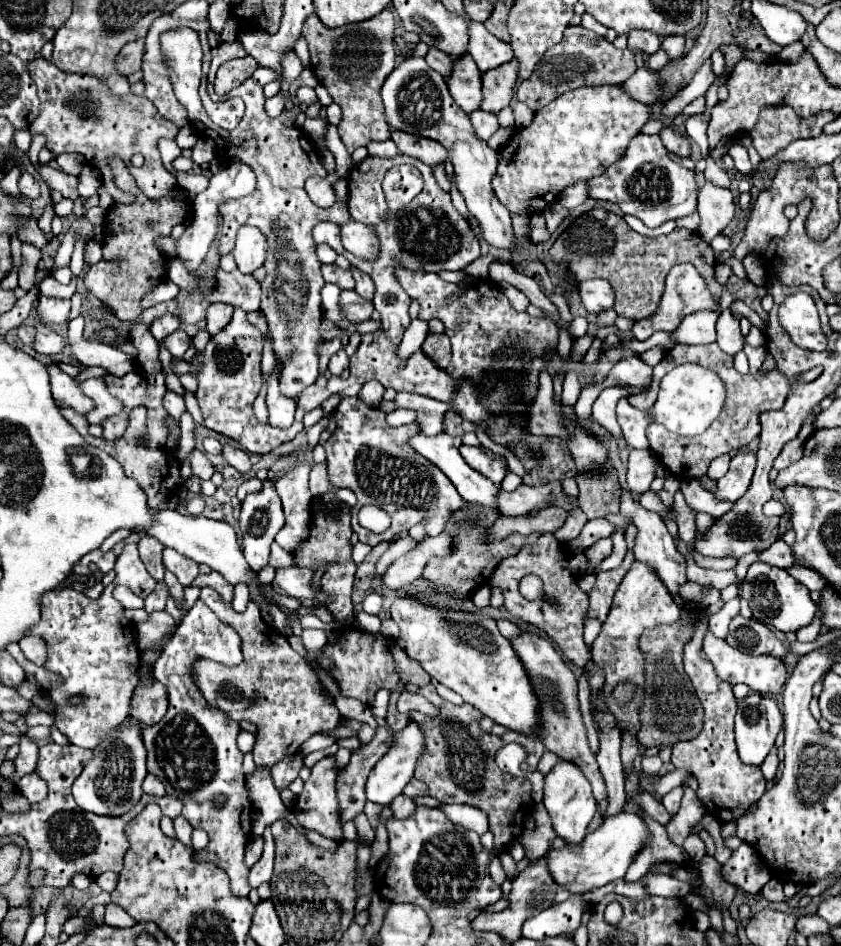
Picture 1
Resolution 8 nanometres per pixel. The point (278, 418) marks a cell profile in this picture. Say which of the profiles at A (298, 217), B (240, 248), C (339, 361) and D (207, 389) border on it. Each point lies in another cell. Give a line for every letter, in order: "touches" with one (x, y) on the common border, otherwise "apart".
A: touches (280, 385)
B: apart
C: apart
D: touches (281, 428)

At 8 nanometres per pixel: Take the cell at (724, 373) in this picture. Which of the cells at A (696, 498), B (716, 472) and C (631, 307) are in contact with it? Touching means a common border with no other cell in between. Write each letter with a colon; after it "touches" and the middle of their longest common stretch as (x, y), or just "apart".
A: touches (689, 479)
B: touches (713, 459)
C: apart

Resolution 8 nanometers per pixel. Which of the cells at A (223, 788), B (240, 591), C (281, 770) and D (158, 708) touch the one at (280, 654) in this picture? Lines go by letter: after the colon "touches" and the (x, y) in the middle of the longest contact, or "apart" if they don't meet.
A: touches (217, 662)
B: touches (238, 612)
C: touches (284, 758)
D: apart

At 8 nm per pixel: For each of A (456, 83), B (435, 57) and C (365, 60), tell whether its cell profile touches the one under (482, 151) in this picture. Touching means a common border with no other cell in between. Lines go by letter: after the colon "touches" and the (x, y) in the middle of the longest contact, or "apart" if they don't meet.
A: touches (453, 98)
B: touches (433, 68)
C: touches (381, 97)

